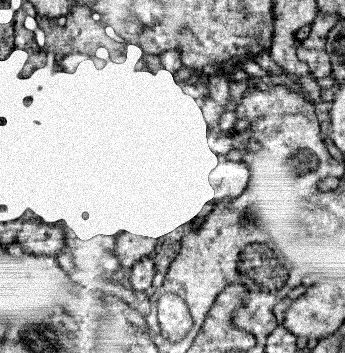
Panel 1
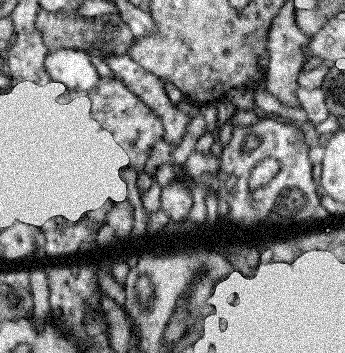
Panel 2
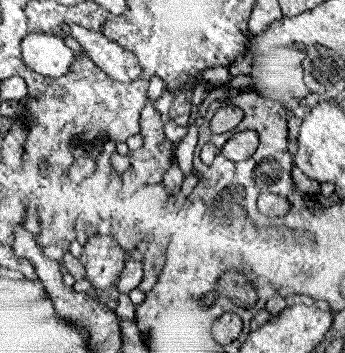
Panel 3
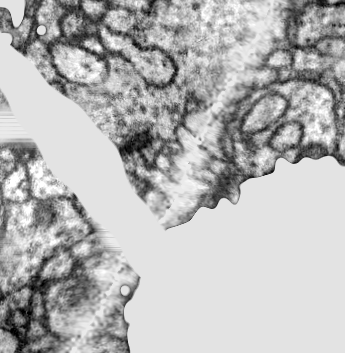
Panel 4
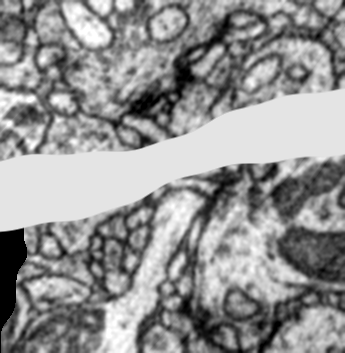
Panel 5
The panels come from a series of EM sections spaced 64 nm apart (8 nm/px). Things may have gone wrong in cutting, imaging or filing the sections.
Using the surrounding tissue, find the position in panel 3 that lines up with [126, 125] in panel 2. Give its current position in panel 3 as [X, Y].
[106, 106]

